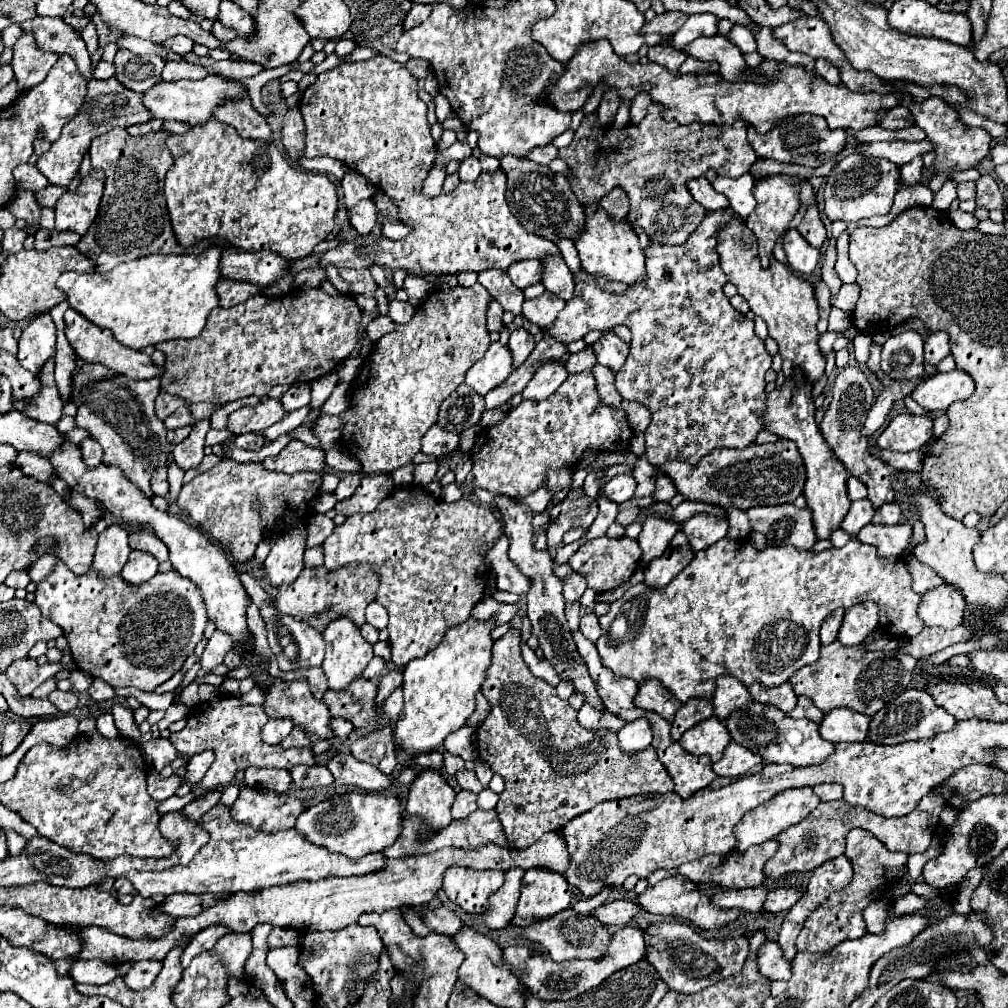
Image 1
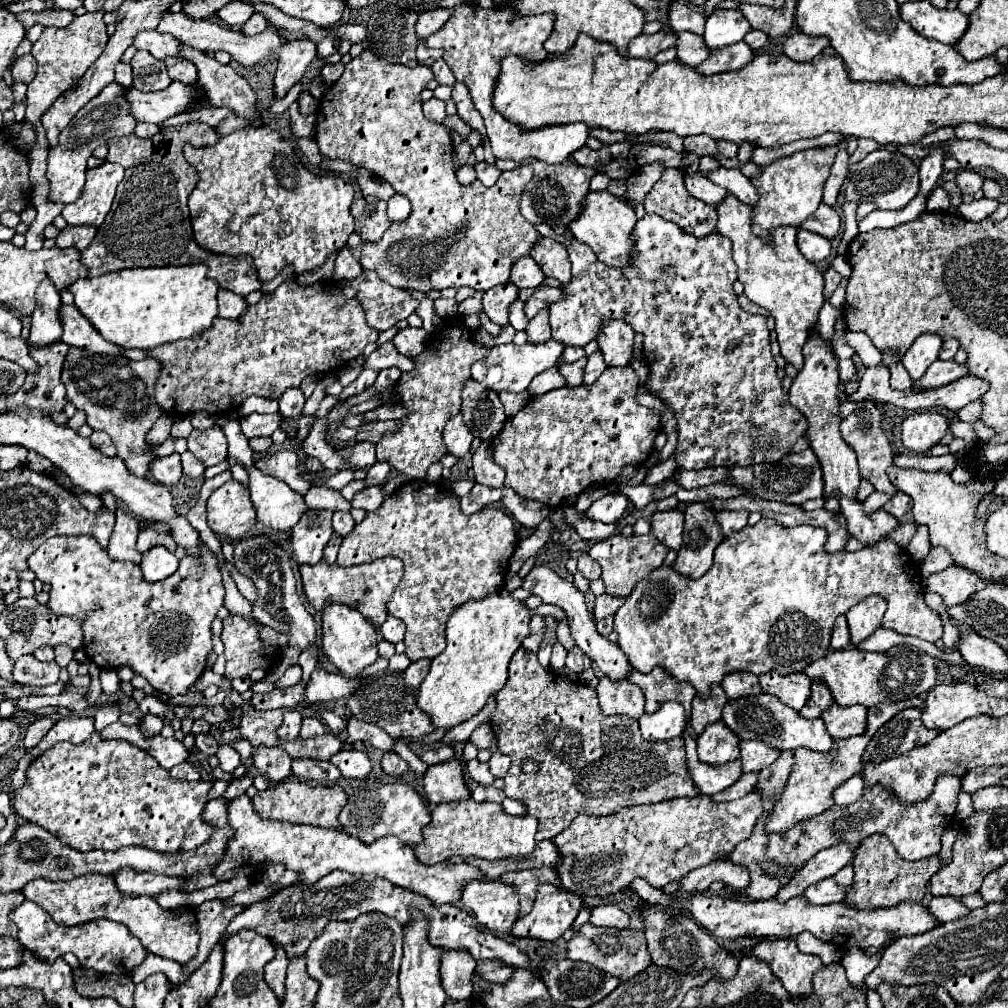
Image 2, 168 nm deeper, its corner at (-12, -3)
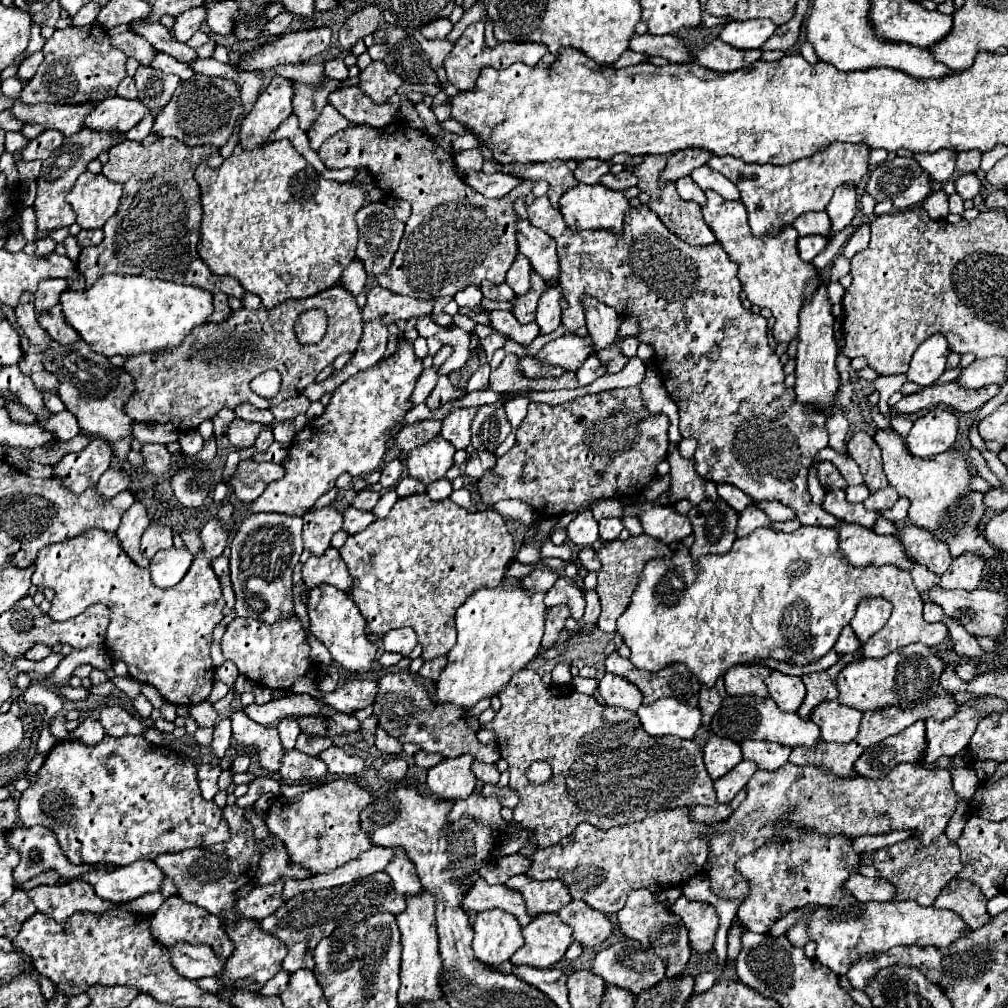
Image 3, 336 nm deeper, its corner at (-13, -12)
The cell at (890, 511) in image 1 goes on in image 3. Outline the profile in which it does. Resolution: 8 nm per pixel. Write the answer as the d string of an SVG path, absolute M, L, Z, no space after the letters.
M902 496L890 510L884 510L882 512L882 516L886 518L886 520L890 520L890 522L900 522L900 520L904 520L906 518L906 512L908 512L908 500Z

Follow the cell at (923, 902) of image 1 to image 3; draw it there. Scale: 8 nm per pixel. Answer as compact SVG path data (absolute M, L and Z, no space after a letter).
M954 878L940 892L934 906L956 912L958 916L962 916L962 920L968 924L968 928L976 930L976 928L982 928L986 922L990 922L986 902L988 902L986 896L980 892L980 888L976 884L972 884L970 880Z

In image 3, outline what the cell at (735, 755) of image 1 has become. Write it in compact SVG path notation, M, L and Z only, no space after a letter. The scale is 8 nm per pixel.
M744 740L742 742L742 754L746 760L752 760L762 770L778 770L782 764L788 762L792 748L762 740Z

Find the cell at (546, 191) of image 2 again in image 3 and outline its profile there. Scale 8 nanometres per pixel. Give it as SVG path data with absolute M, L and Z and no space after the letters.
M556 160L554 164L506 164L502 172L510 172L526 180L546 180L550 184L548 188L550 204L558 208L560 196L568 188L578 184L578 180L574 178L574 170L576 170L574 160L568 160L568 162Z

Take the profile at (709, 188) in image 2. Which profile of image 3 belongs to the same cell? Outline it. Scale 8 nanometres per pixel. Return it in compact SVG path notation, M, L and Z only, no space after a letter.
M684 176L684 178L678 178L676 180L676 188L678 188L678 196L682 200L692 200L696 204L704 204L706 198L704 198L704 192L694 184L694 180L690 180L690 176Z

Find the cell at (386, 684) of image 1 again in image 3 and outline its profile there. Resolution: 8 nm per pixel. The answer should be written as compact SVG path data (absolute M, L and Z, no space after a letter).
M440 656L440 658L434 658L434 660L428 660L428 662L424 662L424 666L420 668L420 676L422 678L426 678L426 680L436 680L438 676L440 676L440 672L444 670L444 666L446 666L446 656Z

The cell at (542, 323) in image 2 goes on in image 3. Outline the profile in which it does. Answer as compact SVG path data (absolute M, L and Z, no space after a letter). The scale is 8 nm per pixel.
M548 286L546 292L540 296L538 308L536 308L536 322L542 330L542 334L554 332L562 322L562 288L560 286Z

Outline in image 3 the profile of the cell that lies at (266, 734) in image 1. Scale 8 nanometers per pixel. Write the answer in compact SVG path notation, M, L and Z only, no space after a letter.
M294 716L284 718L284 720L280 720L280 724L276 728L278 728L280 740L282 740L282 748L294 748L294 742L300 734L300 726L298 726L296 718Z

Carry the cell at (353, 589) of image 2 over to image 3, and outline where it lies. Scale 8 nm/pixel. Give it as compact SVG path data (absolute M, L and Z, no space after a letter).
M326 548L322 556L310 556L302 568L302 576L306 582L306 588L318 586L318 584L332 584L344 592L350 590L352 578L348 574L348 568L344 560L340 558L336 548Z

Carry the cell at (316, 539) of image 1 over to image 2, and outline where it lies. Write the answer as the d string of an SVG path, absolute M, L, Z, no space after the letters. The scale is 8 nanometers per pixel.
M335 511L333 513L333 531L341 537L347 537L355 527L355 521L349 511Z

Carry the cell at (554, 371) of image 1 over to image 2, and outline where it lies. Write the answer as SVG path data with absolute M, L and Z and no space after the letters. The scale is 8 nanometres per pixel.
M587 357L575 361L575 363L563 363L559 367L559 373L565 377L567 387L579 387L583 383L583 369L585 369Z

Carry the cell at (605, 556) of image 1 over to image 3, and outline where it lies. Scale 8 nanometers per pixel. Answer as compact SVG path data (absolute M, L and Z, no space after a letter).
M640 534L640 536L630 536L628 540L606 542L604 546L600 546L598 556L600 556L600 562L602 562L602 568L598 570L598 586L596 586L596 592L598 592L600 604L602 604L598 628L608 632L608 634L616 634L616 620L628 608L630 596L632 596L634 588L638 586L638 576L640 576L642 568L652 558L672 556L672 550L670 550L670 546L662 544L662 540L656 540L648 534Z

